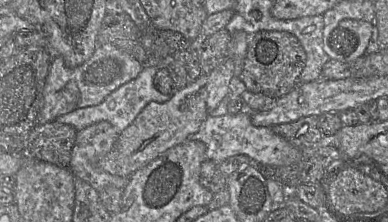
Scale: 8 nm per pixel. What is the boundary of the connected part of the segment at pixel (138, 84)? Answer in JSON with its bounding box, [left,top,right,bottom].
[55,64,172,132]

